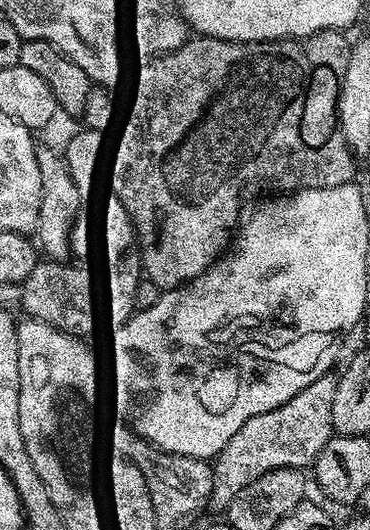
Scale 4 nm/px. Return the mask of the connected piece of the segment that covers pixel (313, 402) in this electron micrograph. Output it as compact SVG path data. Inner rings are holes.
M337 375L318 376L311 384L307 383L301 392L297 392L291 400L284 402L276 410L268 410L256 418L248 418L248 422L232 436L228 446L218 453L213 461L212 467L216 479L213 499L229 502L233 500L236 493L244 490L244 486L252 486L252 482L256 482L256 478L264 478L264 474L268 474L272 470L281 468L309 469L324 450L331 436L335 435L333 406L336 402L338 382Z

